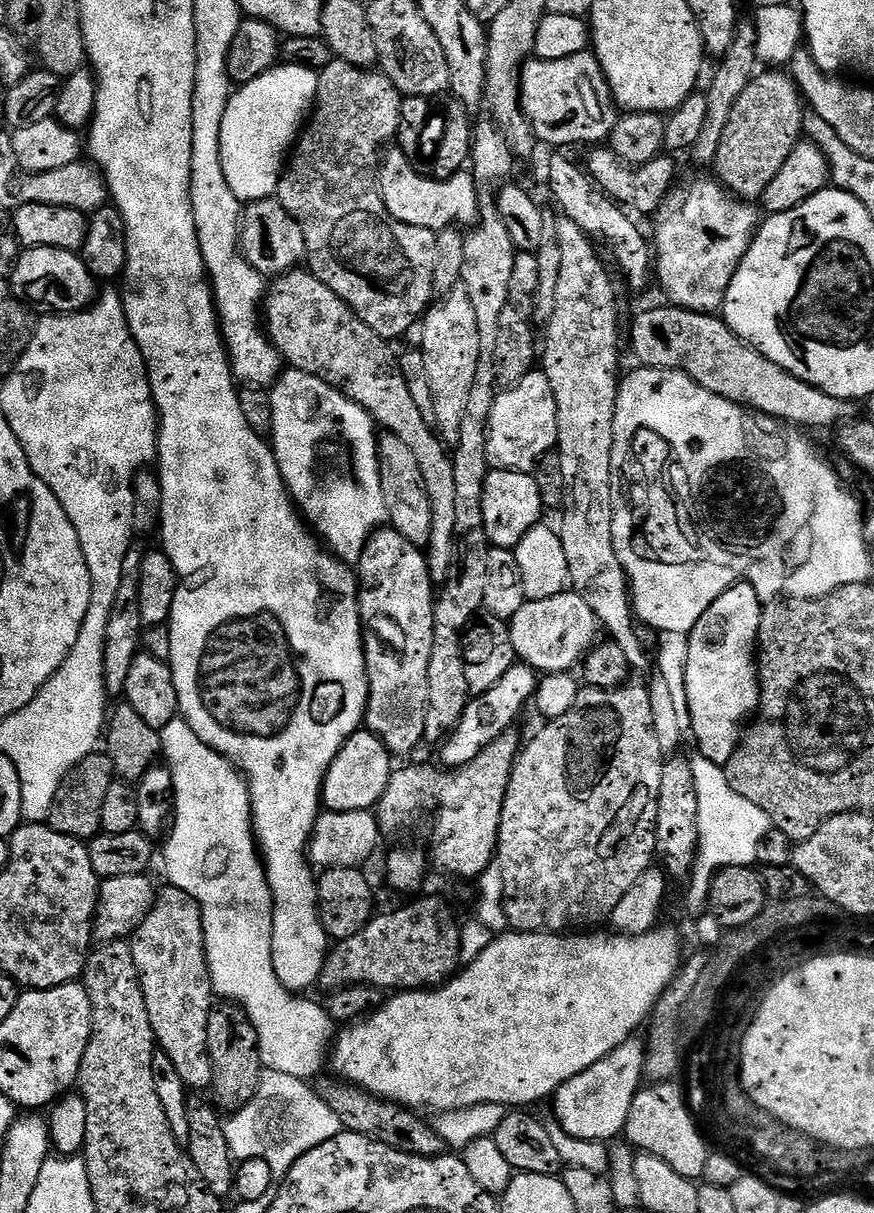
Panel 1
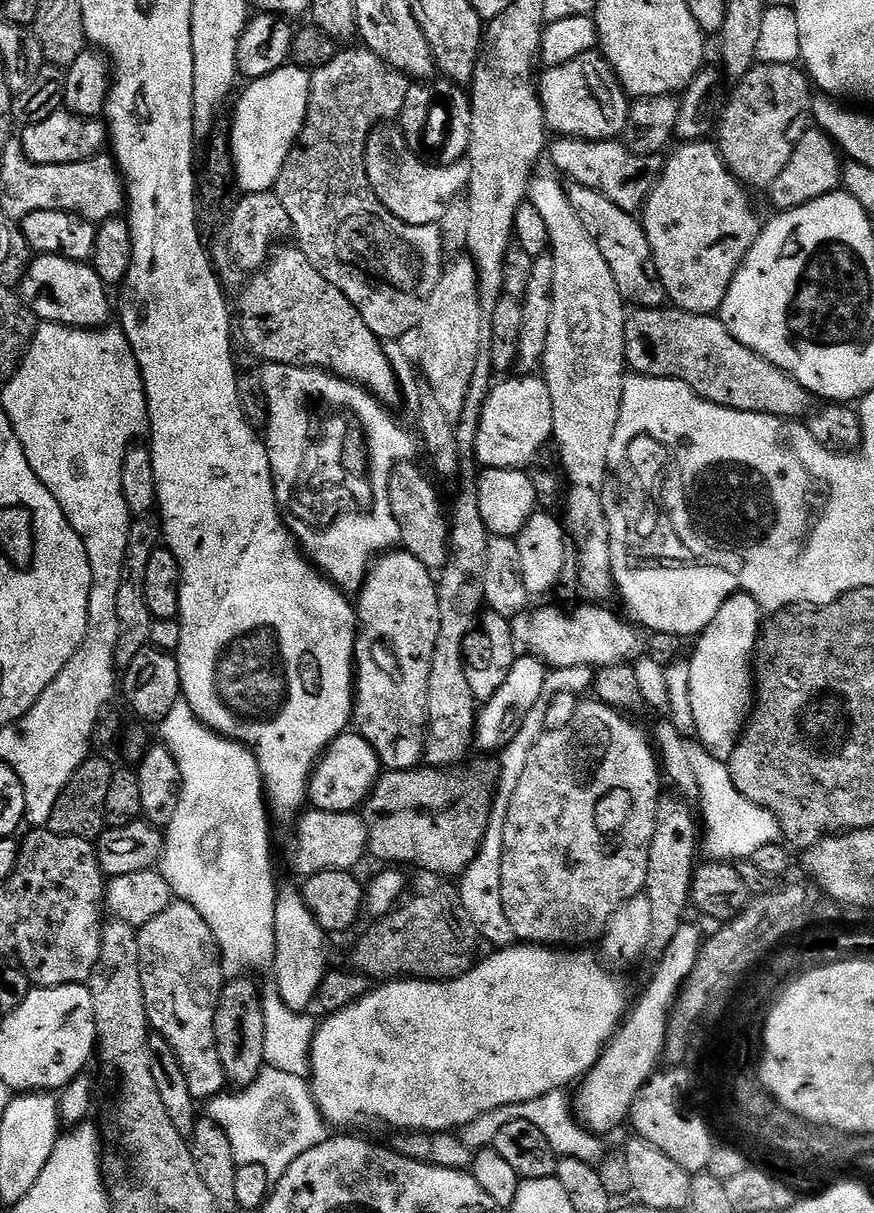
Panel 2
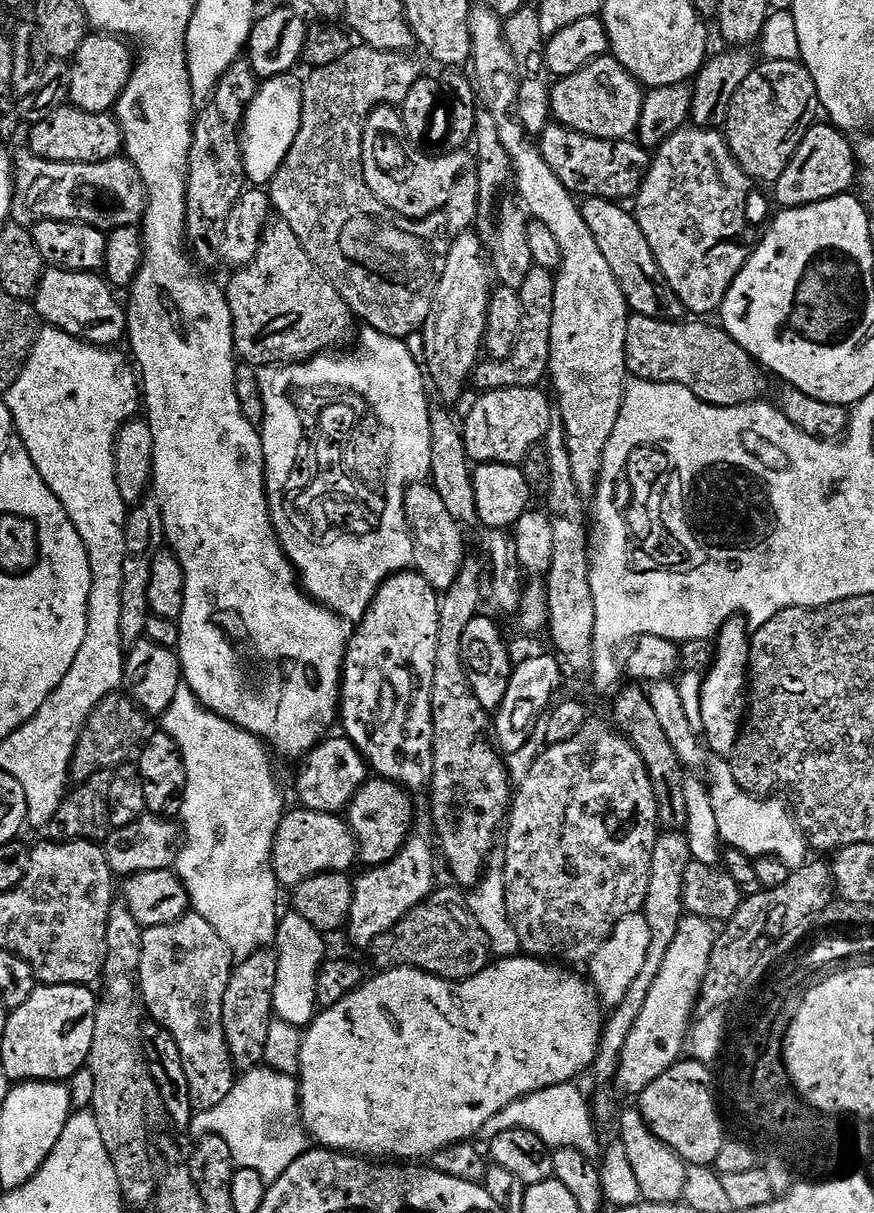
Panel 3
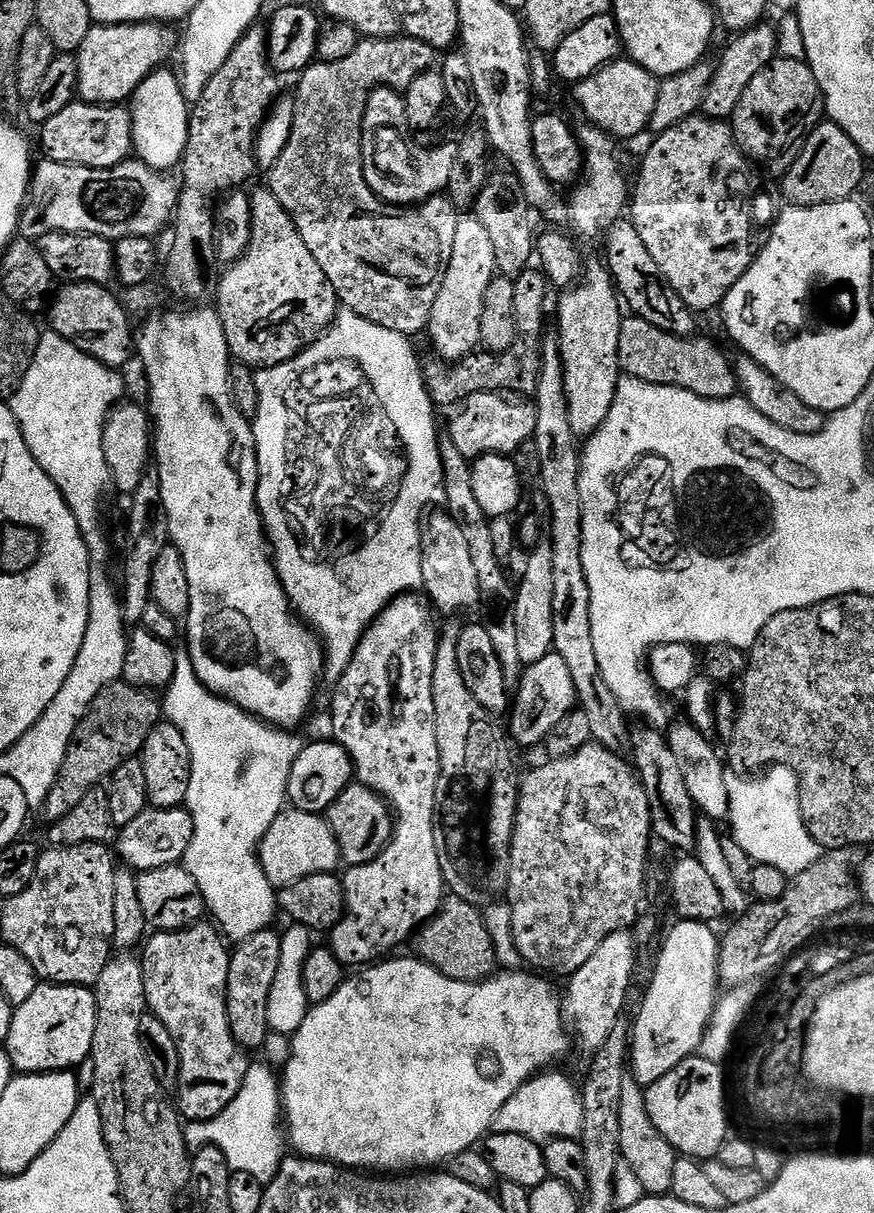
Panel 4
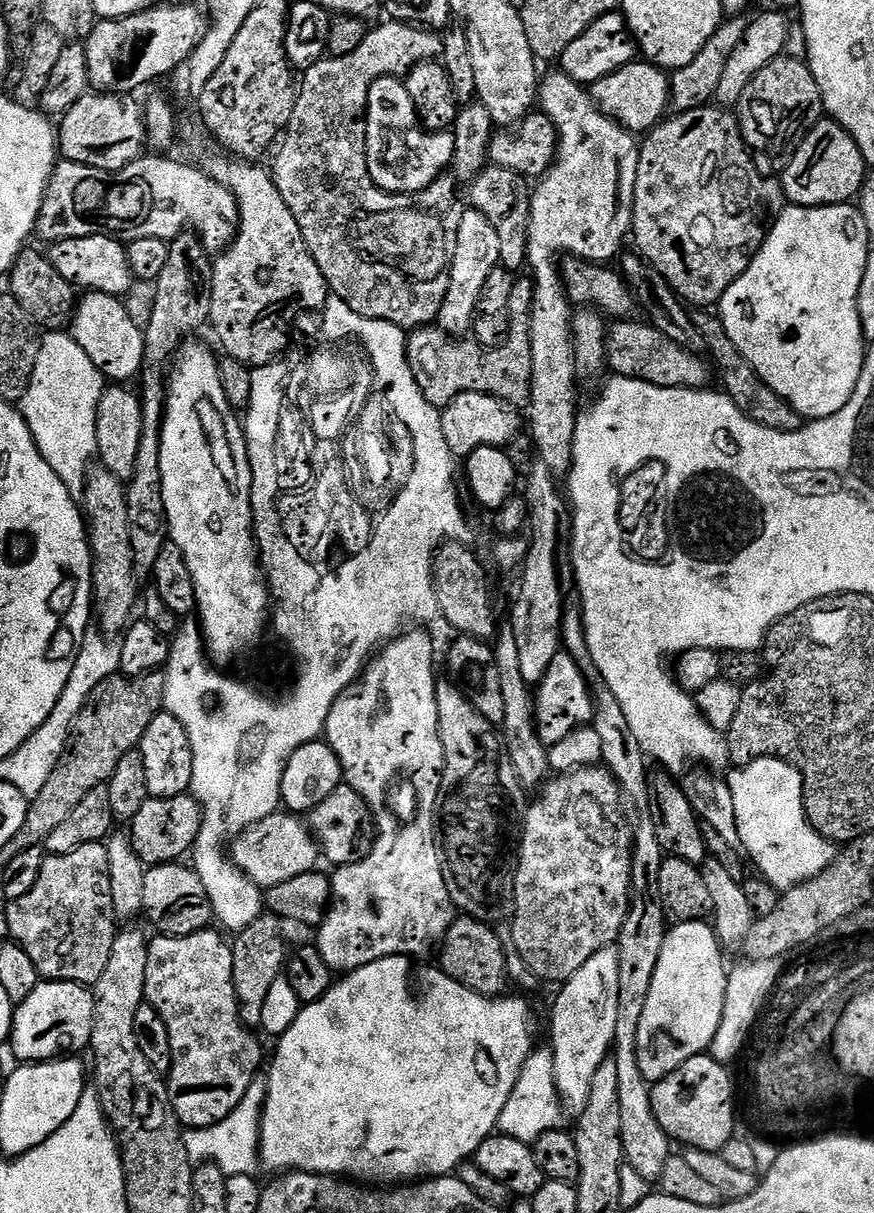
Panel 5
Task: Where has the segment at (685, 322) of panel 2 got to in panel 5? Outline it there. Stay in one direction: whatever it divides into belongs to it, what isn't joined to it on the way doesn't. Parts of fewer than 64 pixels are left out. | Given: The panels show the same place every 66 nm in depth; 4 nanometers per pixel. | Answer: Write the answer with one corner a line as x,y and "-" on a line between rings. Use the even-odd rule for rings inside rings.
636,318
621,320
607,329
606,364
609,369
613,368
611,371
615,375
641,380
659,388
704,390
709,387
710,364
703,355
678,346
678,342
666,338
666,334
662,334
662,330
658,330
651,322
639,324
638,321

